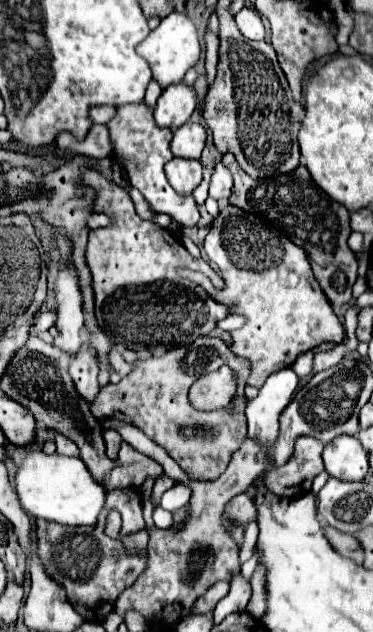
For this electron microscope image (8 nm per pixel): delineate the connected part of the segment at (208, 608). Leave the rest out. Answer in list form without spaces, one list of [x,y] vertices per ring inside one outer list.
[[[216,582],[212,584],[196,602],[192,608],[192,614],[210,614],[214,606],[228,594],[228,582]]]

